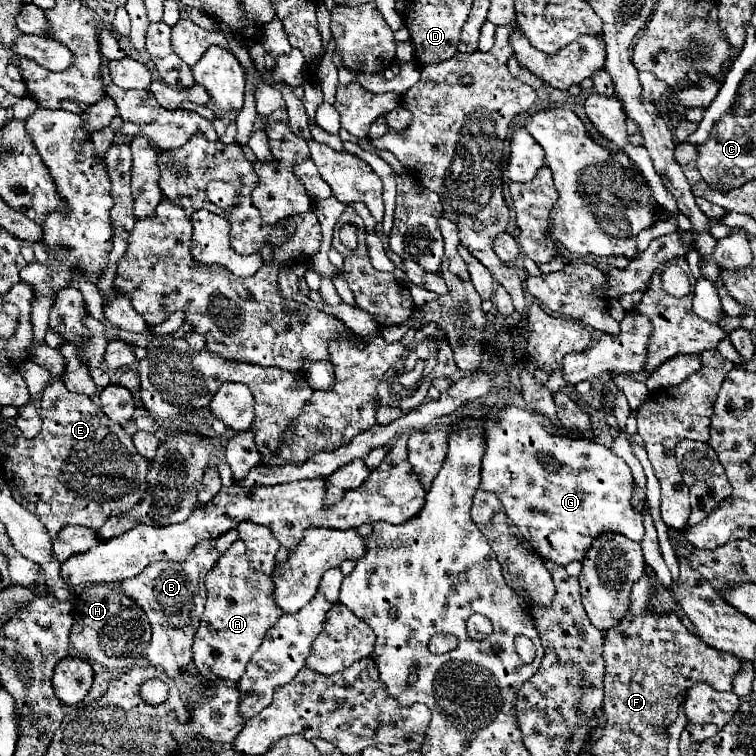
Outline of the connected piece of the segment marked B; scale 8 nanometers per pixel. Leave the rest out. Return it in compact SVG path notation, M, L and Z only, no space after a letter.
M234 527L216 539L196 543L196 547L190 551L186 561L152 563L140 575L124 581L120 587L148 615L148 621L152 625L148 659L154 667L164 669L170 679L184 673L188 669L188 665L192 663L192 639L198 629L198 621L202 617L204 603L206 603L204 577L236 539L238 539L238 531Z

